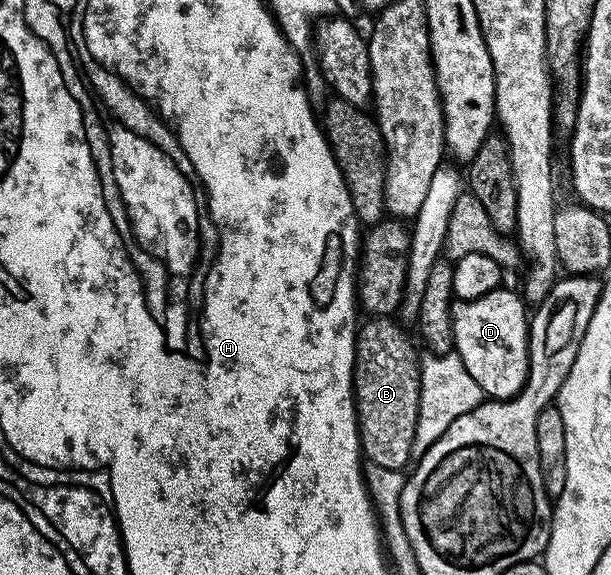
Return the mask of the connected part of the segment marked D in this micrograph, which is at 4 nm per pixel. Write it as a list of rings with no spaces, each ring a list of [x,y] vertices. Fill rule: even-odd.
[[[507,286],[490,290],[482,298],[473,300],[456,300],[452,305],[452,329],[454,330],[454,351],[460,355],[470,378],[478,382],[485,397],[493,400],[511,400],[520,395],[524,385],[530,379],[529,373],[529,321],[530,308],[519,291],[511,292]]]

